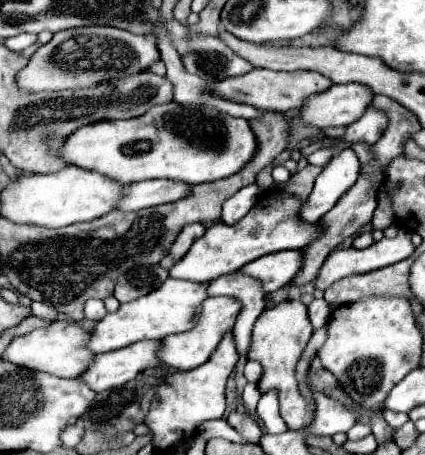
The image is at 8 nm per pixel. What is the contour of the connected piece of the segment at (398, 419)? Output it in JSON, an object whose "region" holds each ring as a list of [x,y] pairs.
{"region":[[[383,411],[383,417],[393,429],[399,429],[401,425],[405,425],[409,421],[409,417],[405,413],[395,413],[395,411]]]}

